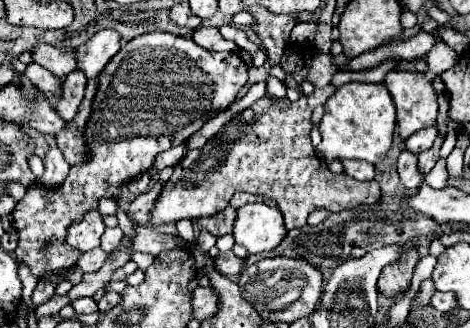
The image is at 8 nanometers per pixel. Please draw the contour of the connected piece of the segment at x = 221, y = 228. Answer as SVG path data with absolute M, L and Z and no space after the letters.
M228 206L228 208L224 208L224 210L220 210L218 214L210 216L210 218L198 220L198 228L210 232L212 236L224 236L224 234L230 234L230 232L232 232L234 216L236 216L236 214L234 214L234 208Z

